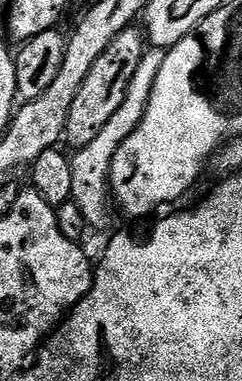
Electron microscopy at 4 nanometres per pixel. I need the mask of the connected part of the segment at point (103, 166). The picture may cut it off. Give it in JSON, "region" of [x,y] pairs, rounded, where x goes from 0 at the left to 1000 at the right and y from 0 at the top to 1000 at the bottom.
{"region":[[[628,123],[599,131],[583,168],[570,171],[554,205],[537,213],[537,234],[521,234],[521,255],[504,262],[504,278],[421,328],[421,349],[372,370],[372,381],[326,388],[293,409],[298,451],[306,454],[306,496],[298,499],[293,530],[339,549],[339,570],[355,570],[368,598],[430,596],[446,585],[446,572],[471,556],[471,525],[455,509],[455,444],[471,423],[471,402],[488,402],[488,381],[570,339],[587,307],[603,297],[603,276],[620,265],[620,244],[636,234],[636,213],[653,202],[653,181],[669,181],[669,160],[686,142],[674,123]]]}

